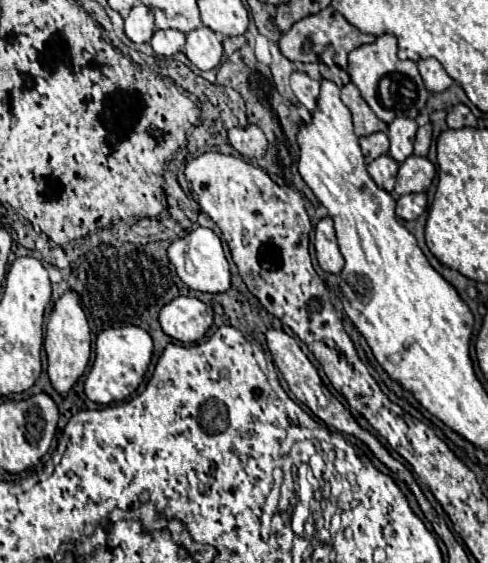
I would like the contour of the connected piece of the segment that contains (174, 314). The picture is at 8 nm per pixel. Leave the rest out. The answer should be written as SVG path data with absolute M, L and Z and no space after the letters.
M177 297L159 313L163 331L189 345L201 341L213 325L213 309L195 297Z

